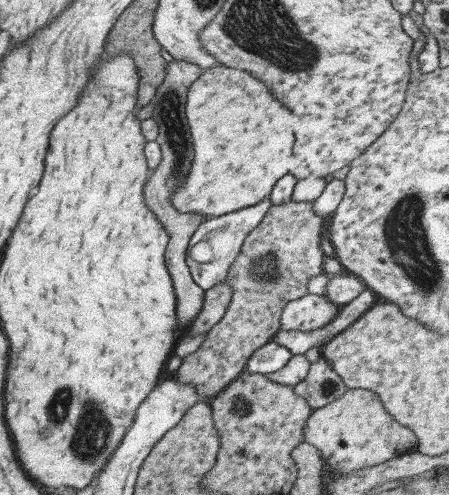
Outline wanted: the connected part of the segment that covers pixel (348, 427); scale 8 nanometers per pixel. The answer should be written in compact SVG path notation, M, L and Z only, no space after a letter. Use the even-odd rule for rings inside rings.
M363 388L347 389L330 404L313 409L305 424L304 441L320 451L328 475L374 467L420 448L416 434L391 418L375 392Z

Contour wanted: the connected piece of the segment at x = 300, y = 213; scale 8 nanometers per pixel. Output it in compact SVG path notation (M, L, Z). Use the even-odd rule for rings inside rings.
M288 201L282 203L281 205L272 205L266 216L260 222L258 227L254 228L253 232L250 232L250 235L246 237L246 240L243 242L240 254L238 258L229 266L229 271L227 274L227 283L231 286L232 296L230 302L227 304L227 309L225 315L222 317L222 320L218 321L218 324L215 324L206 334L205 339L202 341L202 344L199 346L198 350L195 350L193 353L190 353L188 356L185 356L182 359L179 369L174 372L178 382L183 382L184 384L191 384L195 388L195 391L201 396L202 402L209 401L211 398L214 398L218 395L230 382L237 378L242 372L246 371L246 364L248 359L252 356L252 353L258 348L262 348L265 344L268 344L275 334L281 328L281 314L283 308L286 306L287 302L291 300L296 300L302 298L304 295L308 294L307 284L311 278L318 276L323 272L323 266L325 263L326 256L322 248L320 247L320 231L324 226L324 217L318 216L313 211L313 202L292 202Z

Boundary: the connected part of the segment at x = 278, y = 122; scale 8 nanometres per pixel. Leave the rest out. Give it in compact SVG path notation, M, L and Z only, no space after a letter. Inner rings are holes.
M222 64L204 70L190 86L185 113L196 156L186 180L170 195L170 202L178 212L196 212L211 218L254 206L268 199L278 180L288 175L294 146L294 134L288 126L292 116L270 96L264 84L248 72Z

